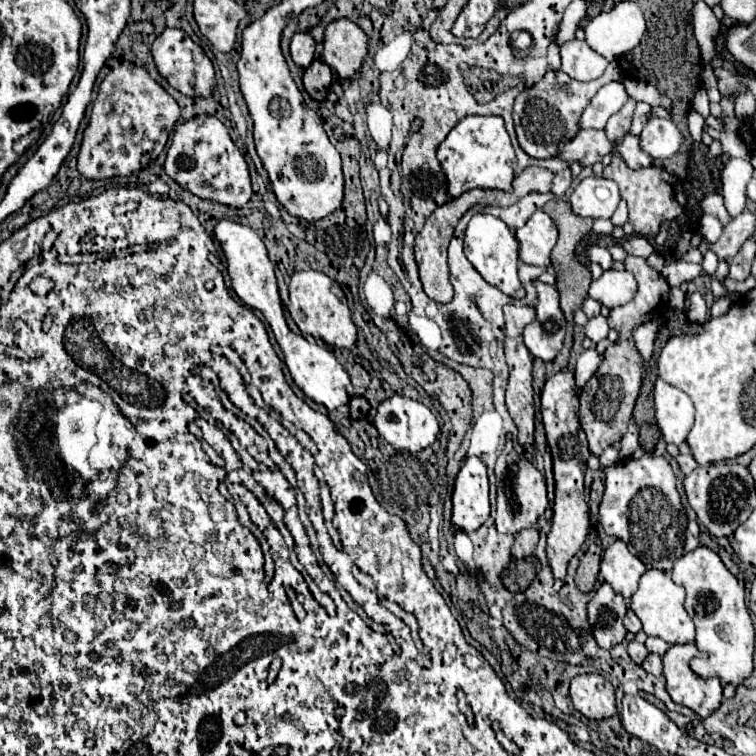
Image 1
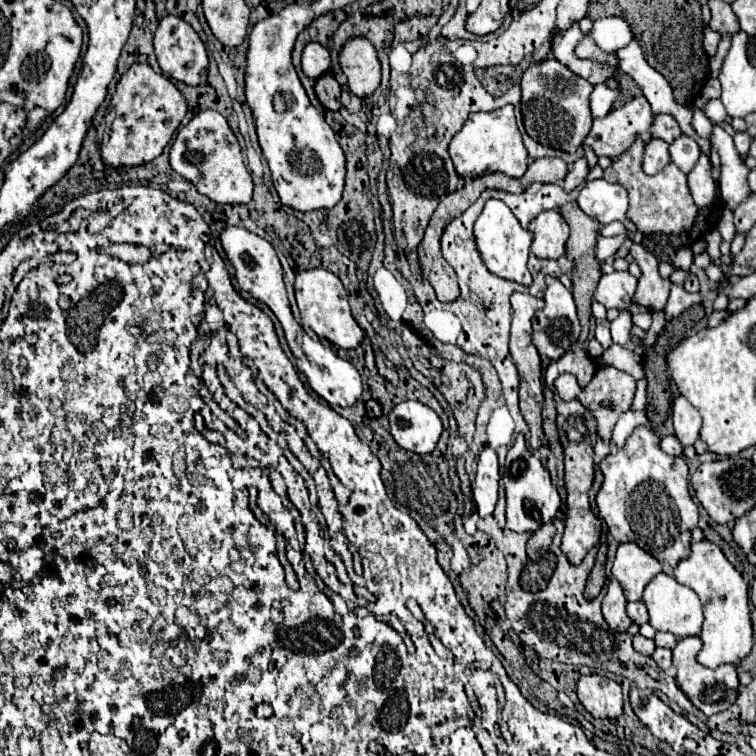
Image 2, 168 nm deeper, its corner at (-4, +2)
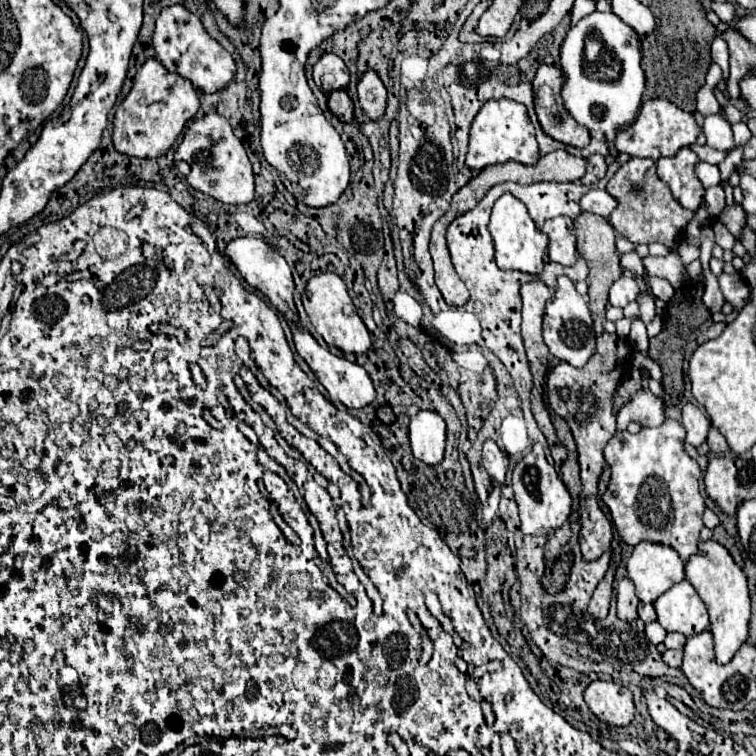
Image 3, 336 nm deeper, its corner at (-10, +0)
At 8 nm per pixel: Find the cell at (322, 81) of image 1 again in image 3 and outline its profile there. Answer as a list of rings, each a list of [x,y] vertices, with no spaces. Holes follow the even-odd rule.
[[[334,91],[328,95],[328,107],[342,123],[350,123],[354,119],[354,105],[346,91]]]

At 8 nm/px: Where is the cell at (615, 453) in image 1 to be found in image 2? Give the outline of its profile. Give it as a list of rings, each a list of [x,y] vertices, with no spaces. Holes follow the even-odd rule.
[[[628,411],[628,413],[622,413],[616,427],[614,427],[614,433],[612,433],[612,439],[610,439],[610,453],[616,453],[624,441],[630,437],[630,433],[638,427],[638,425],[646,425],[648,419],[646,419],[646,413],[644,411]]]

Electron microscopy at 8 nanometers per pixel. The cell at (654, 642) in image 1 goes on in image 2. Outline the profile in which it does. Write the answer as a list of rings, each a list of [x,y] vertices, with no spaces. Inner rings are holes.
[[[658,631],[658,633],[656,633],[656,637],[654,637],[654,643],[656,643],[656,647],[674,649],[674,645],[678,643],[678,639],[676,639],[672,633],[662,633],[662,631]]]

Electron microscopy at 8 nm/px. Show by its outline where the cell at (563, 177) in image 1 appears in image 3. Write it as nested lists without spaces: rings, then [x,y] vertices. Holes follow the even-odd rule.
[[[590,155],[588,157],[588,171],[582,177],[582,183],[584,185],[594,185],[596,181],[600,181],[606,175],[606,169],[608,169],[608,163],[602,155]]]

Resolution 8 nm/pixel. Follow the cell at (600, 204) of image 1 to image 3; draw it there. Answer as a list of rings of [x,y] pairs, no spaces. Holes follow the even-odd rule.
[[[592,189],[580,199],[580,207],[582,207],[582,211],[596,213],[602,217],[610,217],[616,203],[614,203],[614,197],[608,195],[604,189]]]

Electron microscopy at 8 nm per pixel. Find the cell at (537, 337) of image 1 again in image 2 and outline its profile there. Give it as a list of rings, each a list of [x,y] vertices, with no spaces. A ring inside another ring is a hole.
[[[546,277],[546,285],[548,285],[544,293],[546,305],[544,309],[536,311],[532,317],[532,327],[534,327],[532,341],[540,355],[548,359],[560,359],[564,353],[568,353],[576,345],[578,335],[580,335],[580,323],[576,317],[576,305],[574,305],[572,293],[554,277]]]

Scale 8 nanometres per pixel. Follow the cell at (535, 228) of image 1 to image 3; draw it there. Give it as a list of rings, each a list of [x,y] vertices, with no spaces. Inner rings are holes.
[[[554,217],[542,225],[542,233],[548,235],[548,255],[554,263],[570,267],[576,263],[576,237],[572,233],[572,219]]]

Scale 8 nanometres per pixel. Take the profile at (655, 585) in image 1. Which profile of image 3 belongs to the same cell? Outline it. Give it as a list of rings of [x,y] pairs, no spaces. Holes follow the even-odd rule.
[[[682,581],[654,601],[658,623],[666,631],[678,631],[686,637],[708,629],[708,611],[690,581]]]

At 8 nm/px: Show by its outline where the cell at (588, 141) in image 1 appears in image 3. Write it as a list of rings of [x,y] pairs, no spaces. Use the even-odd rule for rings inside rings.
[[[650,99],[642,105],[634,125],[622,129],[618,133],[618,139],[614,143],[608,143],[608,147],[620,153],[628,153],[632,157],[650,157],[658,161],[660,157],[674,157],[682,147],[694,145],[700,133],[702,129],[698,127],[692,113],[682,111],[668,99]]]

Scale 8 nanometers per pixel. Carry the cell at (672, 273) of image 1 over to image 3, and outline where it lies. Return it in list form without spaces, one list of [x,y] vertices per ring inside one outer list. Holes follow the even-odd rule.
[[[722,273],[722,275],[718,277],[718,281],[720,281],[720,291],[722,291],[724,299],[726,299],[728,303],[732,303],[734,311],[738,313],[738,311],[748,303],[748,299],[750,299],[750,289],[748,289],[748,285],[742,281],[740,273],[734,273],[734,275]]]

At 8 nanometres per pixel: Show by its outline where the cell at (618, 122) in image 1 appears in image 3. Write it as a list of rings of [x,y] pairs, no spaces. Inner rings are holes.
[[[630,159],[608,181],[606,191],[618,201],[618,207],[610,215],[610,223],[618,235],[626,237],[634,245],[662,243],[672,249],[678,247],[678,235],[686,223],[694,217],[694,211],[686,211],[670,195],[670,187],[656,175],[656,163],[652,159]]]

